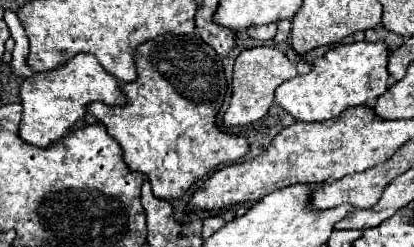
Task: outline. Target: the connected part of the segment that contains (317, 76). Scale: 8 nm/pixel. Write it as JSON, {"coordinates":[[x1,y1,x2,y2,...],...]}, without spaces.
{"coordinates":[[384,42,338,44,324,56,316,58,312,70,304,76,286,80,276,88,274,102,300,122,322,122,338,116,352,106,374,106,374,100,388,90,388,48]]}

